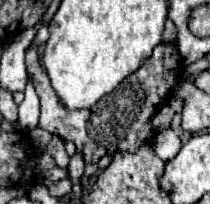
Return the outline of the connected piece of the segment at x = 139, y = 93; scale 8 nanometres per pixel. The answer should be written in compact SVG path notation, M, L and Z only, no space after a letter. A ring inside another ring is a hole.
M159 43L155 49L153 49L153 55L139 67L143 69L143 79L139 79L137 73L131 73L127 79L123 79L117 89L113 89L111 93L103 95L93 107L89 109L79 109L79 111L67 111L61 103L59 103L59 97L55 95L43 67L39 65L39 59L37 59L37 47L29 47L27 49L27 71L33 75L33 81L35 81L35 89L37 89L37 95L41 99L41 119L39 119L39 127L45 129L47 133L51 133L53 137L61 137L65 141L73 141L77 145L77 151L85 157L85 163L97 163L103 155L109 155L109 153L115 153L115 151L129 151L129 153L135 153L139 151L139 147L149 141L153 137L153 125L151 125L151 119L157 115L159 107L163 105L165 97L169 97L175 89L175 85L179 83L179 77L181 77L181 55L179 55L179 49L177 49L177 43Z

